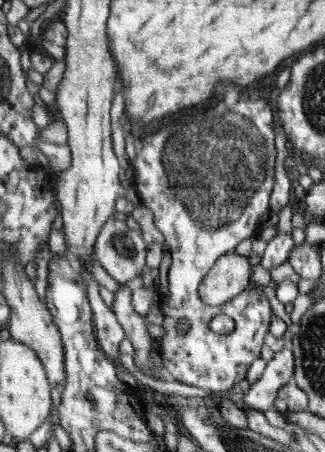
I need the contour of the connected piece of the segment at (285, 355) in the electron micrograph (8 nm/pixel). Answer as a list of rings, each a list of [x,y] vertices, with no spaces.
[[[280,349],[267,362],[260,379],[250,386],[250,390],[238,397],[237,400],[250,408],[265,411],[274,406],[278,392],[282,386],[293,380],[294,355],[289,349]]]

